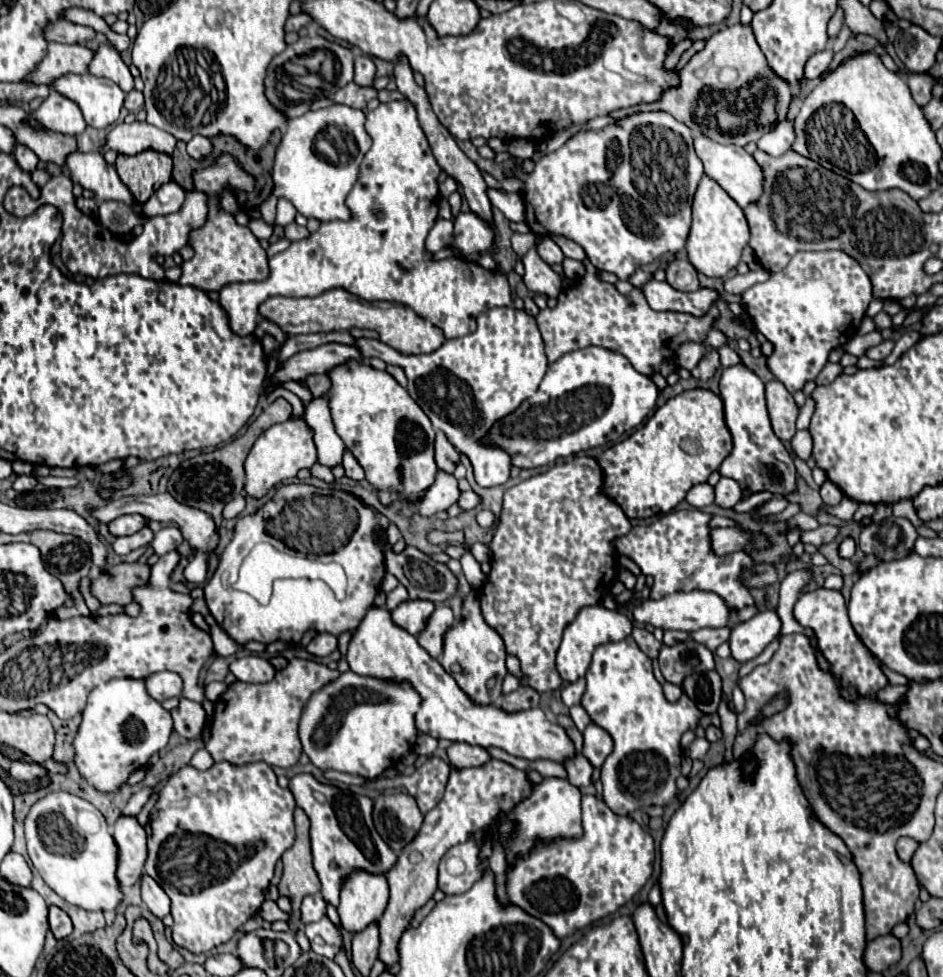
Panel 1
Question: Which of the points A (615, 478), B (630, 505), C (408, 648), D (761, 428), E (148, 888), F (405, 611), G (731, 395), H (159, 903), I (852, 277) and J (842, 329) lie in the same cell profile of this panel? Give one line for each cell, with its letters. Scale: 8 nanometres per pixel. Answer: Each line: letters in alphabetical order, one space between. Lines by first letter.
A B
C
D G
E H
F
I J

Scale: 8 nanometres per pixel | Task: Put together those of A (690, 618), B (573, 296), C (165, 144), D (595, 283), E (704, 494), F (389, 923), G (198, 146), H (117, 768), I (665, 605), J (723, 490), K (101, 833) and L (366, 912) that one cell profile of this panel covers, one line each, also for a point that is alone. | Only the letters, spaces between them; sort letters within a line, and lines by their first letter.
A I
B D
C
E
F
G
H
J
K
L

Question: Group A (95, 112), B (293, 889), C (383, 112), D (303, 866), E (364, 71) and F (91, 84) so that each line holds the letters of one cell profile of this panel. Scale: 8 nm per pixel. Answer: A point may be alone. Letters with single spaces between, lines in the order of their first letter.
A F
B D
C
E

